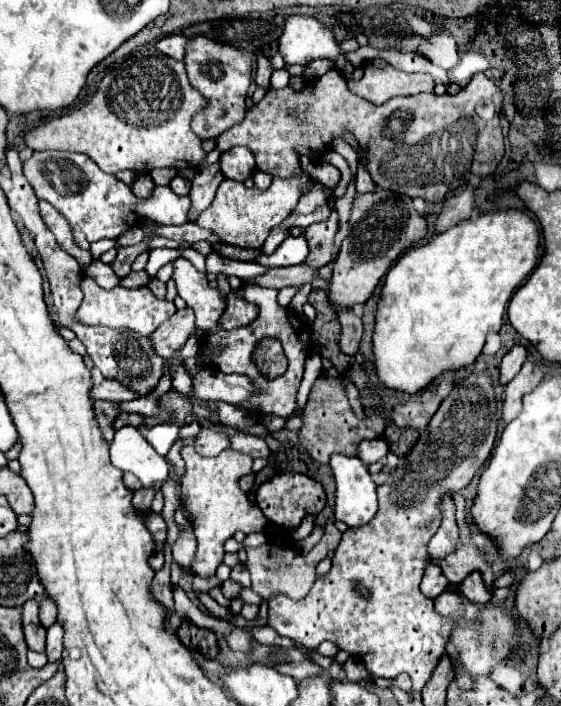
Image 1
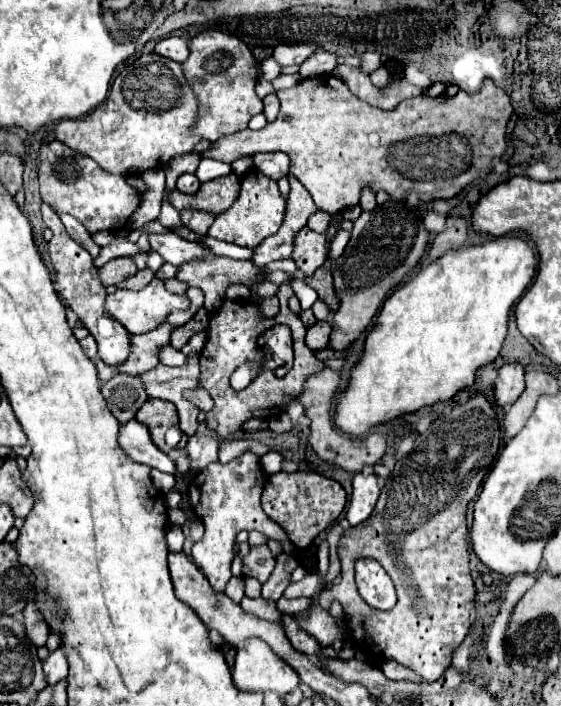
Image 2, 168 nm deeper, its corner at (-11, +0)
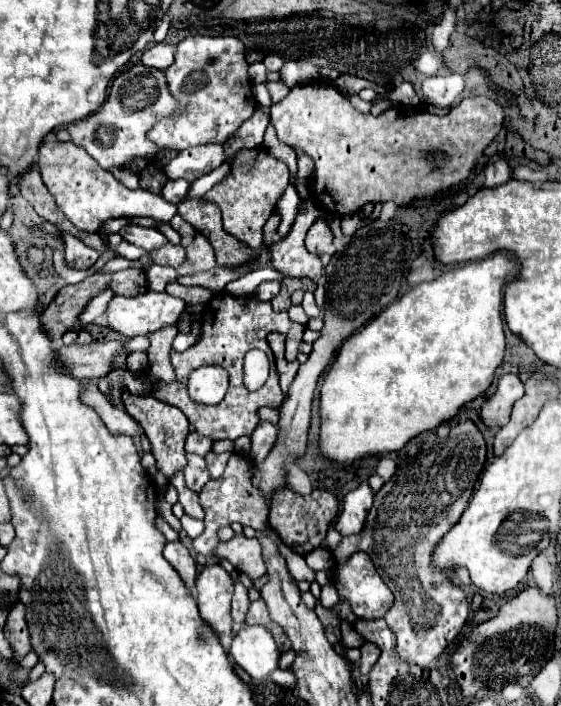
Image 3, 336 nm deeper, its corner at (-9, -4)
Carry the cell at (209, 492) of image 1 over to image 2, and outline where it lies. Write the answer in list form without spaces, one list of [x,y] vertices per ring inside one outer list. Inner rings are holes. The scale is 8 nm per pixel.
[[[246,452],[228,464],[212,462],[190,480],[188,500],[190,500],[192,512],[204,524],[204,536],[192,546],[192,560],[206,574],[214,592],[224,592],[232,576],[230,562],[234,558],[234,542],[240,530],[258,530],[268,538],[282,542],[282,548],[286,554],[296,556],[296,546],[292,546],[286,532],[274,520],[270,520],[262,510],[260,496],[262,496],[264,480],[266,478],[260,466],[260,458],[252,452]]]

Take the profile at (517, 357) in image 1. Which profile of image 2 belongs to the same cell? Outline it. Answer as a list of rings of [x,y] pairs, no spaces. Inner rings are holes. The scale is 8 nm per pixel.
[[[504,364],[498,370],[498,378],[494,382],[494,398],[498,406],[514,404],[524,392],[524,368],[522,364]]]

